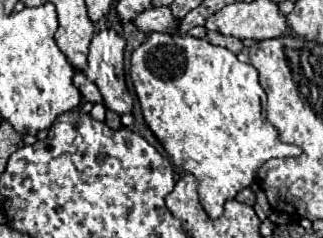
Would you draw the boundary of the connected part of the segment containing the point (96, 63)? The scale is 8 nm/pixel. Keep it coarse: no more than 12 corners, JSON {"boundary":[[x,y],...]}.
{"boundary":[[99,31],[85,75],[117,115],[131,111],[123,75],[125,39]]}

